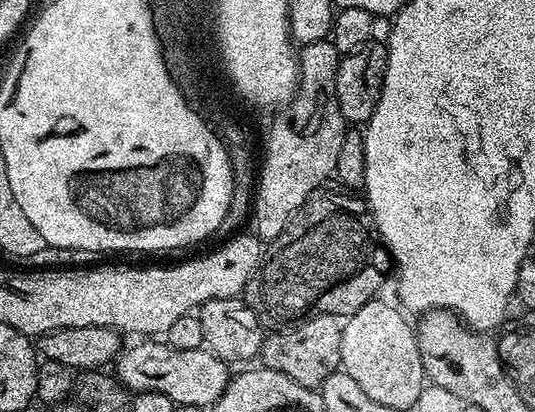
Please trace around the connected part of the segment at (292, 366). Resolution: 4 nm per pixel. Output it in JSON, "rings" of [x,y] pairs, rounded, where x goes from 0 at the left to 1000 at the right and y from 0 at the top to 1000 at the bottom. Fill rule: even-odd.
{"rings":[[[585,767],[546,789],[544,801],[505,803],[488,835],[486,881],[521,908],[536,908],[559,937],[598,944],[600,930],[637,893],[637,789],[628,767]]]}

